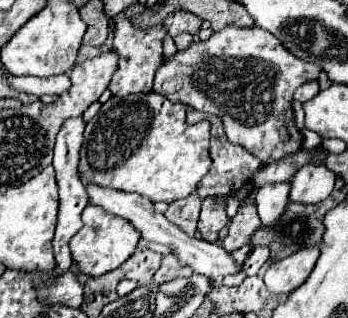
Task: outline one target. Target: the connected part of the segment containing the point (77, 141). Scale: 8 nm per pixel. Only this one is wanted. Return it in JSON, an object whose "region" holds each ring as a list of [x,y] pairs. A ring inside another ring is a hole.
{"region":[[[82,116],[78,118],[68,118],[56,138],[56,146],[54,146],[54,170],[56,170],[56,182],[60,188],[60,210],[58,210],[58,226],[56,226],[56,236],[54,236],[54,258],[58,264],[60,272],[66,272],[72,264],[72,256],[68,250],[68,242],[70,238],[80,230],[82,220],[80,214],[84,210],[84,206],[88,204],[88,196],[84,190],[84,184],[78,178],[78,150],[82,144],[82,130],[86,128],[86,122],[82,120]]]}

